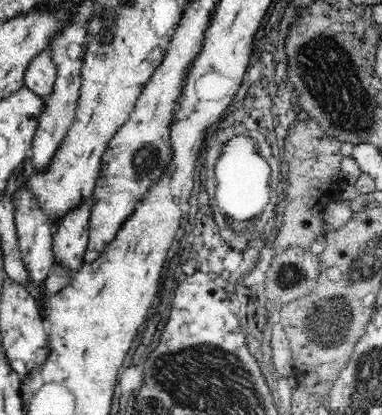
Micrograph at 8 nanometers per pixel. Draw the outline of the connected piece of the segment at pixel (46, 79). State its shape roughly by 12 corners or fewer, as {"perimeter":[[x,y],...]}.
{"perimeter":[[49,50],[29,60],[23,81],[48,98],[55,82],[55,63]]}

